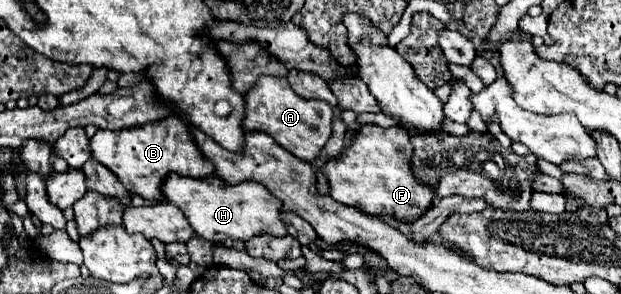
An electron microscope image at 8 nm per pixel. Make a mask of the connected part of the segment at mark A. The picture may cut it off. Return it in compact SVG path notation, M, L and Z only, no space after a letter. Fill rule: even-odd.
M262 75L246 95L246 119L242 123L246 133L268 133L278 145L302 161L314 161L332 135L332 107L326 101L306 101L292 91L286 79Z

